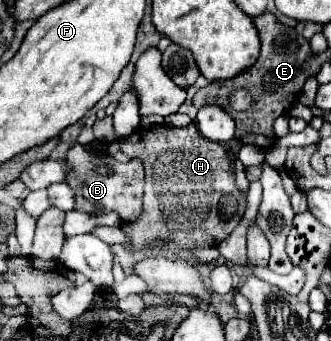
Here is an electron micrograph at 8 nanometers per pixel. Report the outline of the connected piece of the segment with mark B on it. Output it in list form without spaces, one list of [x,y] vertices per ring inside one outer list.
[[[74,144],[68,154],[66,154],[66,164],[68,164],[68,172],[66,172],[66,184],[74,190],[74,208],[88,212],[88,214],[104,214],[104,212],[118,212],[122,222],[134,222],[140,216],[142,210],[142,194],[144,194],[144,164],[140,160],[130,160],[130,162],[118,162],[110,156],[102,156],[102,160],[98,156],[94,156],[94,164],[92,164],[92,152],[88,152],[84,146]]]

